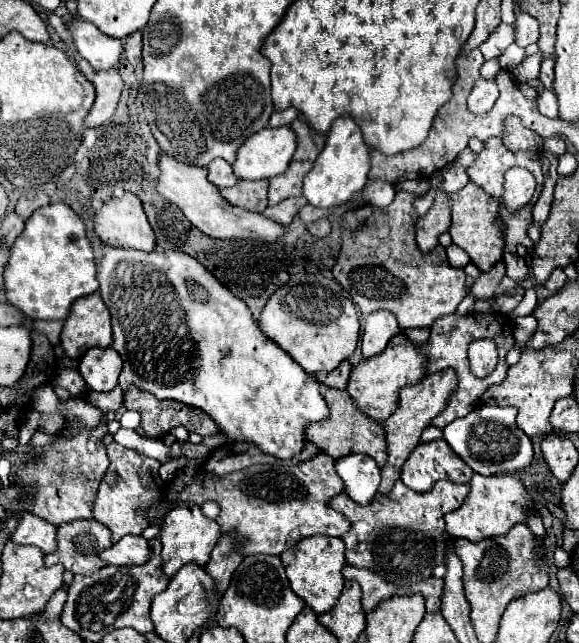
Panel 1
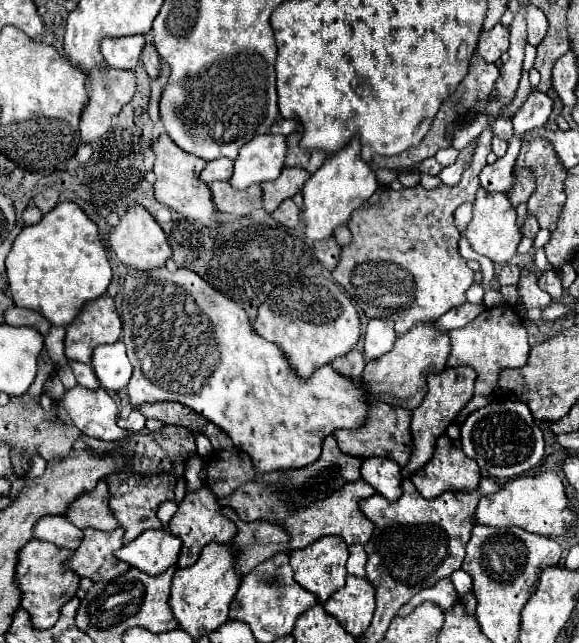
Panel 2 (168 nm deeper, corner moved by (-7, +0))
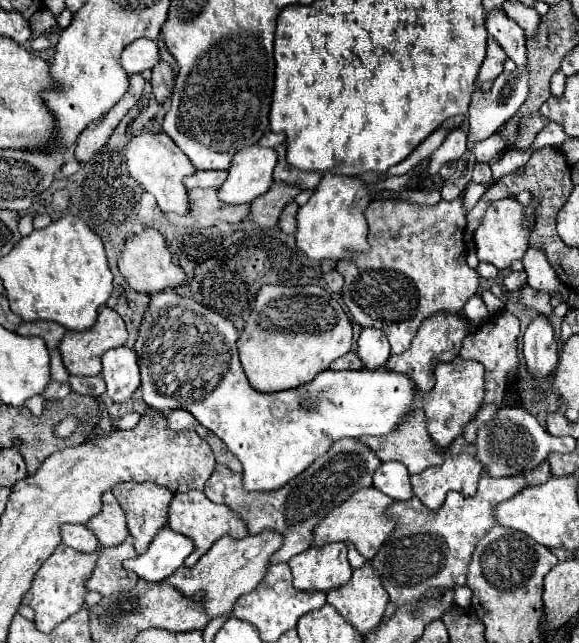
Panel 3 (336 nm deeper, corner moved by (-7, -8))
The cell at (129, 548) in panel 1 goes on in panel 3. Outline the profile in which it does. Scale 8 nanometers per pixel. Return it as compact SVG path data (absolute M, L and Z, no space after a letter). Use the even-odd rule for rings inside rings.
M163 526L149 544L147 552L125 560L123 568L135 572L147 582L161 582L183 564L191 550L193 542L189 542L187 536L179 536L169 526Z

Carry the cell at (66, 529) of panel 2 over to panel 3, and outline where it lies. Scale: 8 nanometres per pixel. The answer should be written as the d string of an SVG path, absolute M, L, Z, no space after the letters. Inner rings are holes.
M65 524L61 526L61 542L79 552L93 552L97 548L97 538L81 524Z

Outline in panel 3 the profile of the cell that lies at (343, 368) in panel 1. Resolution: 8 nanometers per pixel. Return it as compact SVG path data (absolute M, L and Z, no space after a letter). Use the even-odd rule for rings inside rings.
M355 352L341 356L337 362L331 364L331 370L363 370L363 362Z

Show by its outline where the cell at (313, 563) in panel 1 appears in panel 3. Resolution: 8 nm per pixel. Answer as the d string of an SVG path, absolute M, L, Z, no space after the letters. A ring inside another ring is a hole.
M343 542L309 548L289 560L293 586L303 592L329 592L341 588L351 578L347 546Z

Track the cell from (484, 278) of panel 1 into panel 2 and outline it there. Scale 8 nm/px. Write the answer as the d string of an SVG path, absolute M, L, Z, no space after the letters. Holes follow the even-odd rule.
M505 264L505 266L499 270L499 274L497 274L497 282L499 282L499 286L517 284L517 282L519 282L519 276L521 276L519 266L515 266L515 264Z

